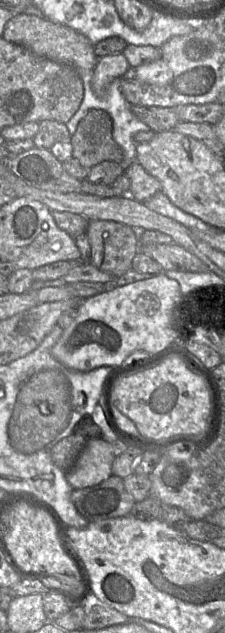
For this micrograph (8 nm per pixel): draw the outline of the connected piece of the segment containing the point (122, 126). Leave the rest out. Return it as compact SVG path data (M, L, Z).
M76 69L83 84L83 100L71 119L66 123L69 134L72 136L77 129L78 123L86 115L86 113L93 108L103 109L107 111L113 119L113 139L122 149L124 158L120 165L125 170L132 163L137 162L136 141L134 136L140 131L148 131L149 127L139 120L131 111L131 104L126 100L121 91L121 78L115 78L109 85L107 93L104 97L97 97L92 90L93 70Z

